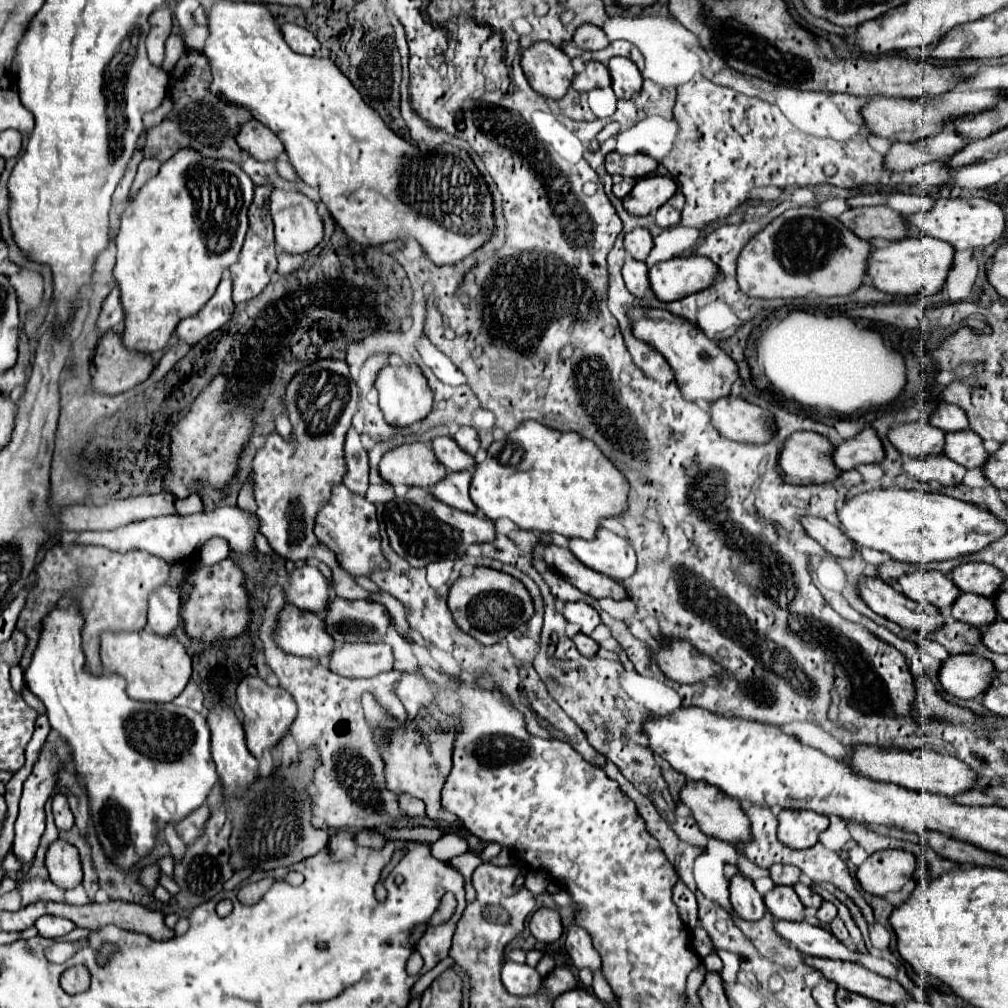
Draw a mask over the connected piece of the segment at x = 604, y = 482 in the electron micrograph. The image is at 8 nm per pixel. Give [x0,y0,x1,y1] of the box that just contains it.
[470,421,628,539]

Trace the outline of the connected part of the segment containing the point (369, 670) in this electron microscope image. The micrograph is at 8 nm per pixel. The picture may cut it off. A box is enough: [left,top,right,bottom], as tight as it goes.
[328,643,394,677]

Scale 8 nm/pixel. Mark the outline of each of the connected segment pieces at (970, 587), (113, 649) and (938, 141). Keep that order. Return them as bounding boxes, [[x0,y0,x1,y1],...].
[[950,561,1004,597],[100,627,192,703],[886,129,966,171]]

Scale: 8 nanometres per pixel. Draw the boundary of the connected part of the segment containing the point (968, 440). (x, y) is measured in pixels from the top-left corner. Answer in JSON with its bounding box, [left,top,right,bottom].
[944,429,988,469]

